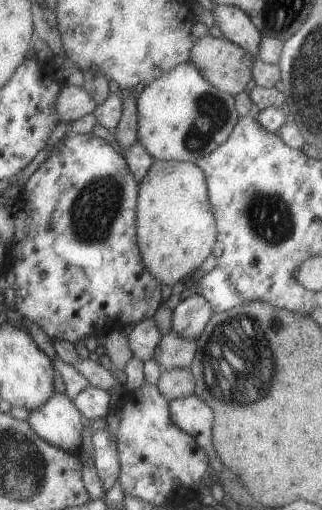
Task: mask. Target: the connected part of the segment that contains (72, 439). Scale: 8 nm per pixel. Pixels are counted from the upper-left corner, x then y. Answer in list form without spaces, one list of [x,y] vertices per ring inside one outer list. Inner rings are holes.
[[[55,393],[41,408],[29,412],[27,422],[45,442],[78,454],[84,429],[81,416],[73,400]]]

